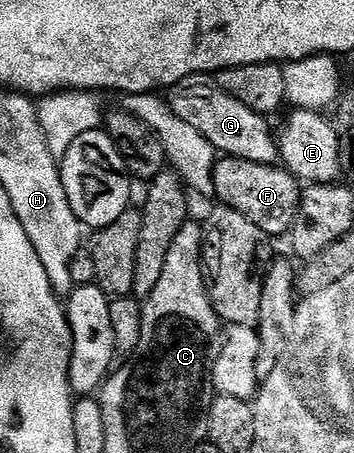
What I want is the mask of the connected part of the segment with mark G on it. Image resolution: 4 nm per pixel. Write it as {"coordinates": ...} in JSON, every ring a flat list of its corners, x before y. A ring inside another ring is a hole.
{"coordinates":[[197,75,182,79,167,90,166,100,169,107,174,111,174,115,178,115,178,119,190,123,190,127,195,127,201,135,206,135,206,139,210,139,210,143,215,147,217,154,238,157,241,161,253,161,263,165,277,164,278,141,274,136,274,129,268,126,269,122,260,114,250,111,250,107,238,103,238,99,234,99,234,95,226,95,226,91,222,91,222,87,218,87,211,76]]}

